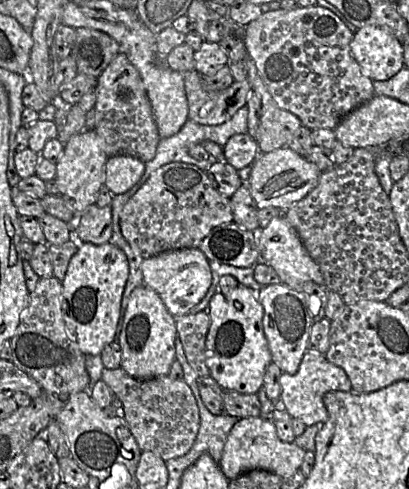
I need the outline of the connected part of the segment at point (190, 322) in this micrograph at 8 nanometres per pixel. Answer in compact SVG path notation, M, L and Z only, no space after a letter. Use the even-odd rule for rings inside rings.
M207 310L174 317L188 363L199 377L210 376L206 364L206 338L210 327Z

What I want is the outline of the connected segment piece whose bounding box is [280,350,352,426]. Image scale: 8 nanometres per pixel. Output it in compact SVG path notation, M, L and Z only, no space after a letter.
M307 350L301 360L298 372L294 375L283 372L280 377L280 400L292 418L301 420L306 426L324 423L327 420L327 408L323 401L325 393L330 391L352 391L346 372L331 363L324 354Z

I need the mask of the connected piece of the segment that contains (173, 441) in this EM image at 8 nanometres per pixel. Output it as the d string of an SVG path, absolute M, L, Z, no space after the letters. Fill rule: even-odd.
M122 367L104 368L101 379L109 386L123 404L124 417L141 451L152 451L165 462L186 454L192 447L200 427L200 415L196 399L191 388L182 380L175 380L169 375L140 380L131 377Z

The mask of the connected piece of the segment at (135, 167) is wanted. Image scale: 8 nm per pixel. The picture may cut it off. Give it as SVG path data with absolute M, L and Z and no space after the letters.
M133 156L108 157L104 185L114 194L123 194L139 182L145 171L145 163Z

